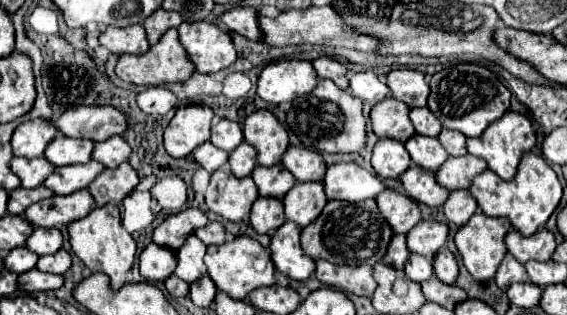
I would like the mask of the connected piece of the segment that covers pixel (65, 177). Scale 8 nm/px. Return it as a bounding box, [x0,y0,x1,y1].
[44,160,104,194]

